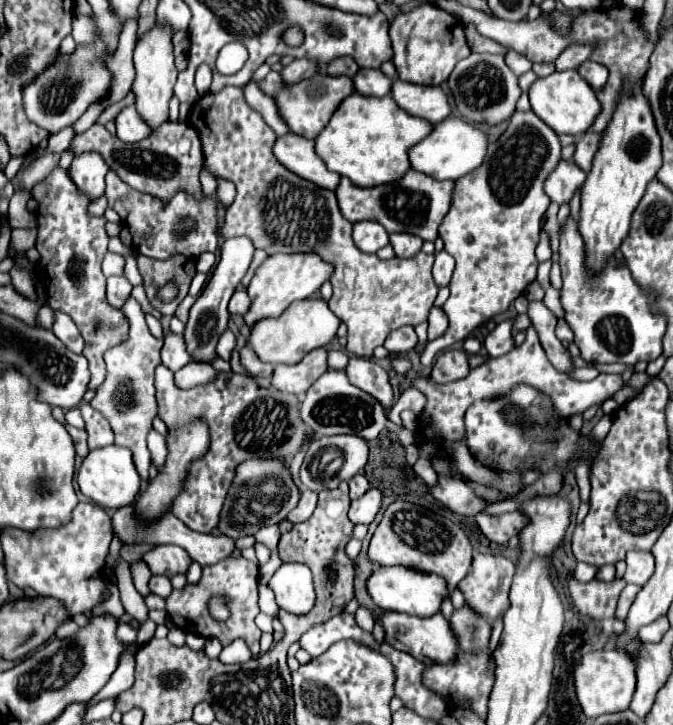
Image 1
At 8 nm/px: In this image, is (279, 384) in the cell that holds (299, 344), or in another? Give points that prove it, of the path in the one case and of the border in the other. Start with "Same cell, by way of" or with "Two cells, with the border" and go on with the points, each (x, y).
Two cells, with the border (274, 365), (297, 364), (308, 352), (313, 352), (320, 348), (328, 348)

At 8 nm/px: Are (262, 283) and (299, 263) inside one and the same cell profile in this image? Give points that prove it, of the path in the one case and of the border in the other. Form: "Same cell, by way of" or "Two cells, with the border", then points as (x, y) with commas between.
Same cell, by way of (277, 275)

